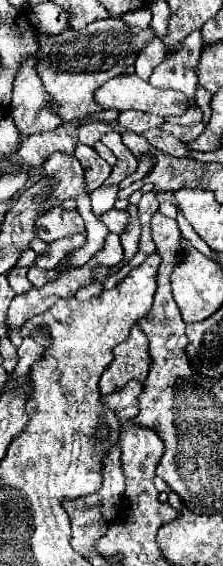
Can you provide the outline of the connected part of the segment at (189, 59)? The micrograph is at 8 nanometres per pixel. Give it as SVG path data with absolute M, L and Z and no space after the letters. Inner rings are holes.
M196 30L190 36L186 36L178 44L178 48L160 62L160 66L156 66L156 70L150 76L150 82L160 88L180 90L188 94L188 100L196 102L194 98L198 86L196 62L200 56L200 46L202 46L202 34L200 30Z

